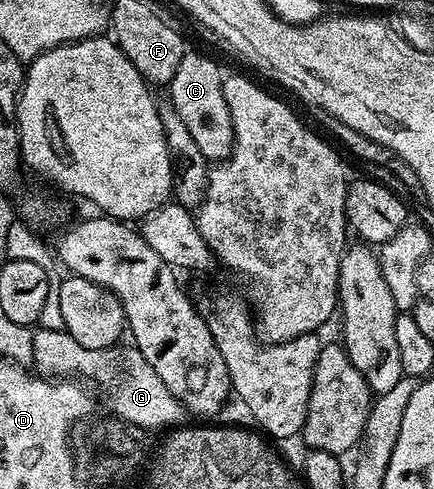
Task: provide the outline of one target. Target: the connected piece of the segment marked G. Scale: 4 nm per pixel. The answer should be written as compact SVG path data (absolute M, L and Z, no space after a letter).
M43 327L33 332L33 365L36 372L46 377L78 377L103 385L109 393L111 407L116 418L158 431L176 426L183 416L183 408L157 375L148 360L134 345L118 345L109 348L84 347L66 330L51 330Z

